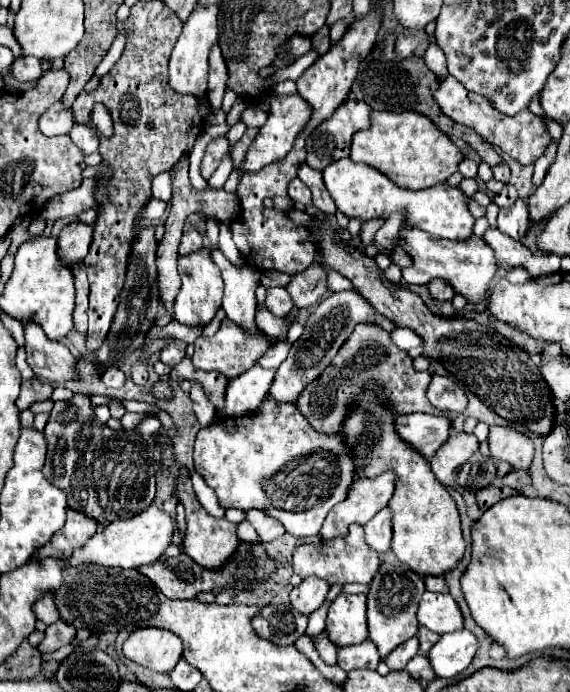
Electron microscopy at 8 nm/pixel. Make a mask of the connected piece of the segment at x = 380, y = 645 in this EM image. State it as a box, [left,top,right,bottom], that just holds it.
[368,564,424,658]

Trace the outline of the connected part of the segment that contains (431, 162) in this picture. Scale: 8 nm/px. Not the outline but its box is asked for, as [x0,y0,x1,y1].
[350,112,464,190]

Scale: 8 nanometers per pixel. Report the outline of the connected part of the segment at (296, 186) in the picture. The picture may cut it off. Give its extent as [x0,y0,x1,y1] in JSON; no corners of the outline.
[288,178,310,204]

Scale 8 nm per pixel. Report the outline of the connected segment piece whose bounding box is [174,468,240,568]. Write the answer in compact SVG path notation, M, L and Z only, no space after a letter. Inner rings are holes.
M182 468L180 470L180 476L176 480L176 500L184 506L186 510L186 524L188 524L188 530L186 530L186 538L184 538L184 552L194 558L200 566L206 566L206 568L220 568L234 552L236 552L236 546L238 546L238 536L236 536L236 524L228 522L226 518L212 518L196 500L196 494L190 486L188 490L188 470Z

